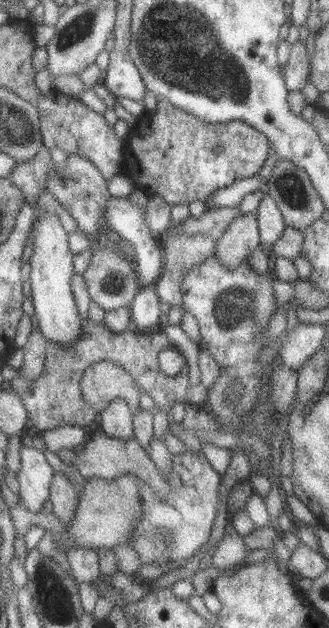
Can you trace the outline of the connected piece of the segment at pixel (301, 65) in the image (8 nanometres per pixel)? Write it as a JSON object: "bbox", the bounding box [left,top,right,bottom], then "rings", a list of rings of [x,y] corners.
{"bbox":[281,41,309,92],"rings":[[[301,41],[292,44],[289,60],[281,70],[288,92],[301,92],[306,86],[309,77],[308,63],[306,44]]]}

